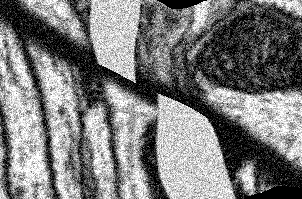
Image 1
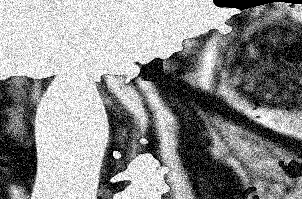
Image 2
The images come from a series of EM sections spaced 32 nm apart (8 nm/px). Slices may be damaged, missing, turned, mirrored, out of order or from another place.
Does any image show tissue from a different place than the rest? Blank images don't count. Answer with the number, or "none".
none

